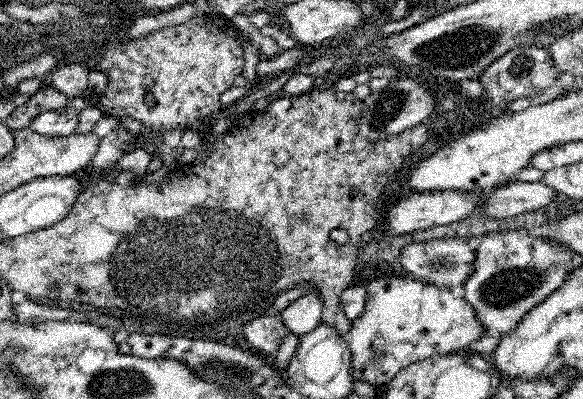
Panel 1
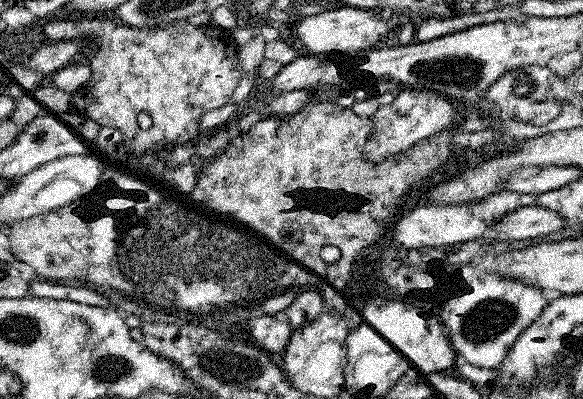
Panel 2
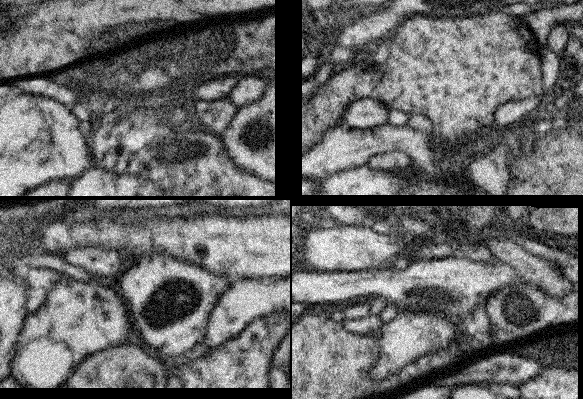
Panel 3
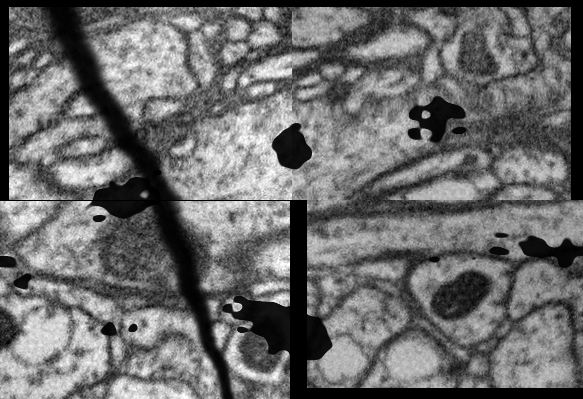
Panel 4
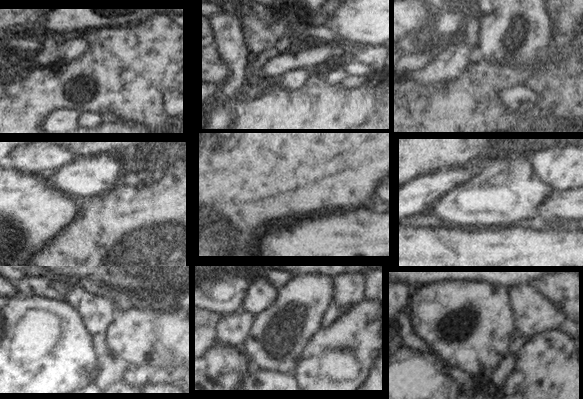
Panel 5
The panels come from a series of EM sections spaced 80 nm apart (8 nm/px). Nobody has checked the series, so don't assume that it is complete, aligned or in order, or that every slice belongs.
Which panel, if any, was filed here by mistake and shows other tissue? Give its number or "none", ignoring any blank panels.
none

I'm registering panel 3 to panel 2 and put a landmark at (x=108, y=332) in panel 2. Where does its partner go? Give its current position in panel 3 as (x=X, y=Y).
(x=53, y=122)

